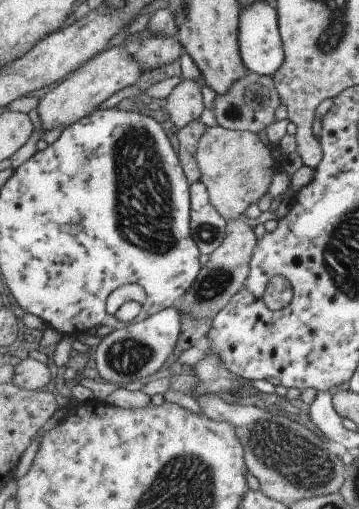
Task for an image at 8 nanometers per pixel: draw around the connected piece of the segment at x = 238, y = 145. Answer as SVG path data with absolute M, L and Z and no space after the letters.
M218 125L203 133L197 155L203 171L202 181L210 189L212 203L229 223L244 217L250 205L260 203L270 191L274 175L285 169L287 160L274 157L274 148L273 144L266 143L258 133L250 130L229 130Z

